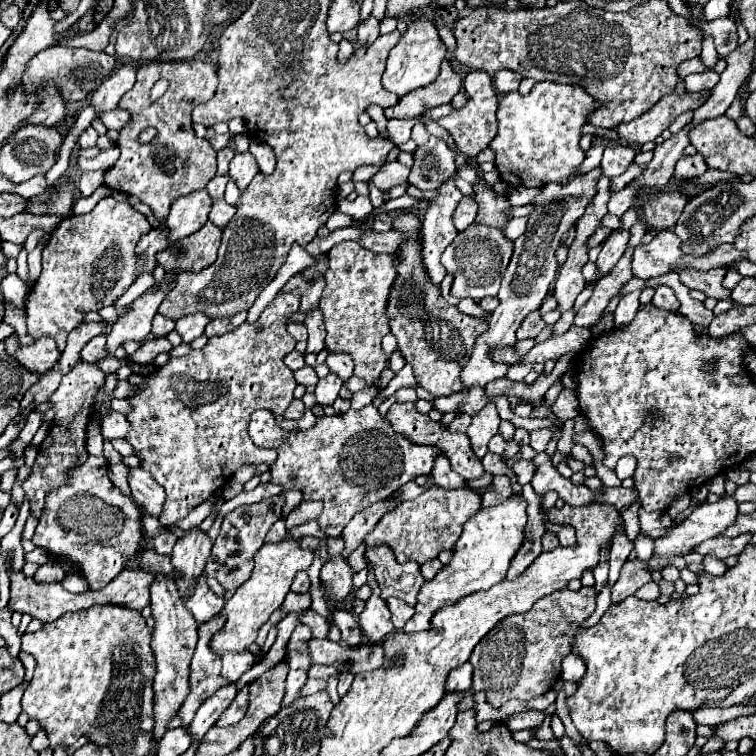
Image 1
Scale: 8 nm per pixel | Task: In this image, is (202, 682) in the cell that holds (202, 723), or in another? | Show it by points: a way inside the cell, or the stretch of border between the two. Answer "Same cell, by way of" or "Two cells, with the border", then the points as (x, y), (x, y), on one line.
Two cells, with the border (188, 731), (188, 726), (191, 726), (191, 721), (195, 718), (196, 712), (203, 704), (203, 701), (230, 682)

